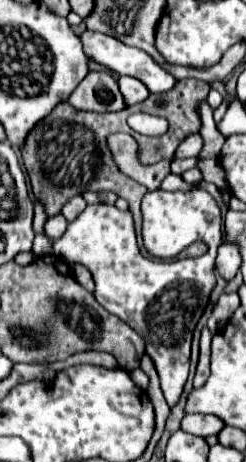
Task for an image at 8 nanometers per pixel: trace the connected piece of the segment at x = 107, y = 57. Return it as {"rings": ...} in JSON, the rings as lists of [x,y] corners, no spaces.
{"rings":[[[85,30],[79,38],[81,38],[81,44],[83,44],[83,50],[85,50],[87,58],[91,58],[97,64],[109,68],[117,76],[133,76],[133,78],[141,80],[149,88],[149,92],[153,92],[153,94],[163,94],[163,92],[171,90],[177,82],[169,72],[163,72],[163,68],[159,68],[147,52],[143,52],[139,48],[131,48],[131,46],[123,44],[121,40],[115,40],[107,34],[99,34],[99,32],[91,32],[91,30]]]}

